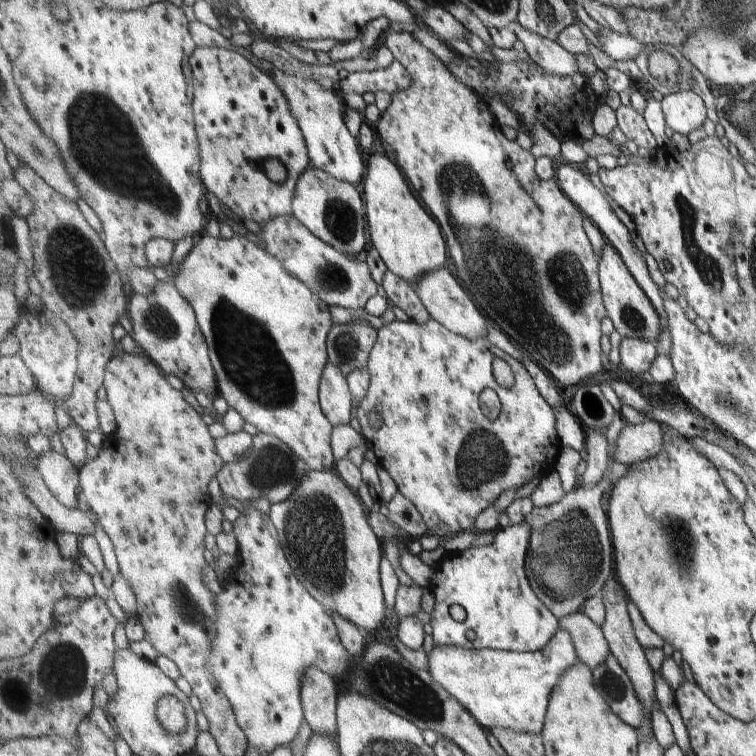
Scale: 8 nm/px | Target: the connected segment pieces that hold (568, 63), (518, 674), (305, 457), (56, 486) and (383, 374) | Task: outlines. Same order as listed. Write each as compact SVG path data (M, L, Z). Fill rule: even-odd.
M516 21L508 27L519 36L520 47L525 49L530 58L546 73L555 76L573 76L577 73L575 56L565 50L557 40L547 40Z
M559 628L556 636L543 650L536 652L514 652L495 649L467 650L461 646L428 645L428 672L448 689L461 702L461 705L473 714L479 725L484 729L503 727L513 732L531 732L542 734L545 727L547 708L552 699L552 692L560 683L561 676L577 664L579 654L571 632Z
M202 234L195 240L190 253L178 264L177 269L178 271L174 276L174 284L189 304L193 306L201 331L204 333L205 340L208 341L209 355L212 358L213 369L217 378L218 395L225 399L228 406L235 408L247 423L254 425L260 433L271 434L283 440L285 444L289 444L289 447L293 448L293 452L311 470L322 472L323 470L334 469L337 462L332 450L332 431L334 426L325 416L320 402L320 384L324 378L325 368L328 367L330 362L328 337L335 324L331 320L329 304L321 296L317 296L317 292L313 292L307 282L299 280L297 276L293 276L285 268L285 264L281 264L281 260L277 260L275 254L268 252L267 249L254 244L251 240L247 240L241 235L233 236L231 240L224 240L220 237Z
M57 450L38 456L37 468L51 494L66 508L77 507L81 491L80 469Z
M429 318L429 322L423 324L420 321L408 320L407 322L393 322L386 324L378 330L379 336L377 343L373 346L372 356L369 356L368 370L371 374L371 387L368 396L363 400L356 410L356 420L359 421L359 428L370 448L379 458L381 466L385 468L391 476L398 491L406 498L409 498L415 504L421 516L424 517L425 523L428 525L430 534L436 533L439 528L443 528L447 532L448 537L455 536L459 532L469 532L475 528L477 516L484 512L493 502L499 498L499 494L505 490L520 488L529 482L533 482L531 478L535 476L544 476L547 472L554 468L555 460L559 456L561 444L557 437L556 414L548 401L540 394L537 384L533 381L533 376L529 370L517 358L513 358L511 354L503 351L499 346L488 342L487 339L471 340L466 336L461 336L445 328L441 322L437 322L435 318ZM493 358L503 358L513 366L513 372L517 376L517 382L513 388L503 388L497 384L495 376L493 376ZM485 388L490 388L497 394L502 404L500 415L495 420L489 420L479 404L479 396ZM376 412L380 415L381 421L378 428L374 428L369 421L369 414Z

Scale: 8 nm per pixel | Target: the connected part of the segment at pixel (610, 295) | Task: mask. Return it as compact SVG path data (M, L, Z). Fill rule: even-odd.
M608 241L602 254L603 256L599 256L601 287L605 292L605 306L609 308L609 319L614 329L624 338L641 338L657 342L661 336L661 328L664 327L661 324L661 314L653 307L649 296L629 271L621 254Z

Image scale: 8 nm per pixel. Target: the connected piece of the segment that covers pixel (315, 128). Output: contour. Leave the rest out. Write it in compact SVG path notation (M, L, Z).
M275 68L271 71L271 76L280 85L285 97L288 98L293 116L300 122L312 165L351 184L358 184L364 180L367 166L365 169L359 140L351 134L351 130L345 124L344 103L341 101L341 96L337 96L334 90L327 90L319 82L299 74L288 74Z

